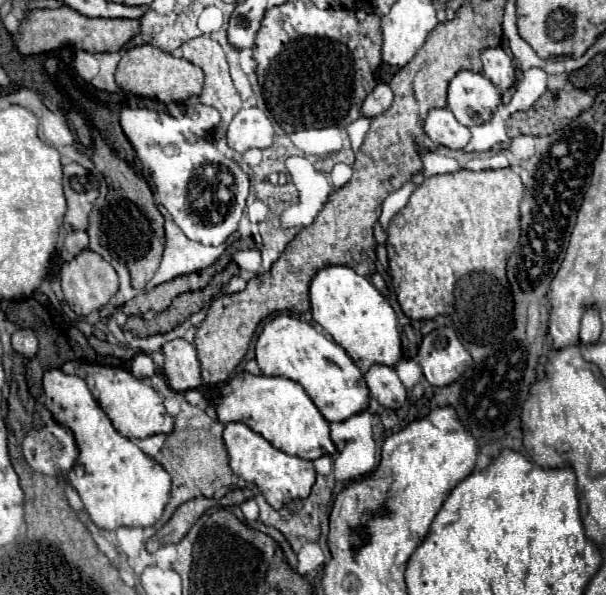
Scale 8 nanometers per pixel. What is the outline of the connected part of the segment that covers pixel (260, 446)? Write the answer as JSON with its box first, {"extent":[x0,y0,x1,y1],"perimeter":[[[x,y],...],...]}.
{"extent":[223,423,315,509],"perimeter":[[[227,423],[223,431],[223,439],[229,451],[229,465],[233,473],[247,483],[255,483],[259,491],[263,493],[265,501],[273,509],[283,509],[289,501],[295,499],[307,499],[311,493],[311,487],[315,483],[315,467],[311,461],[291,457],[279,449],[275,449],[267,439],[263,439],[259,433],[253,433],[243,423]]]}

